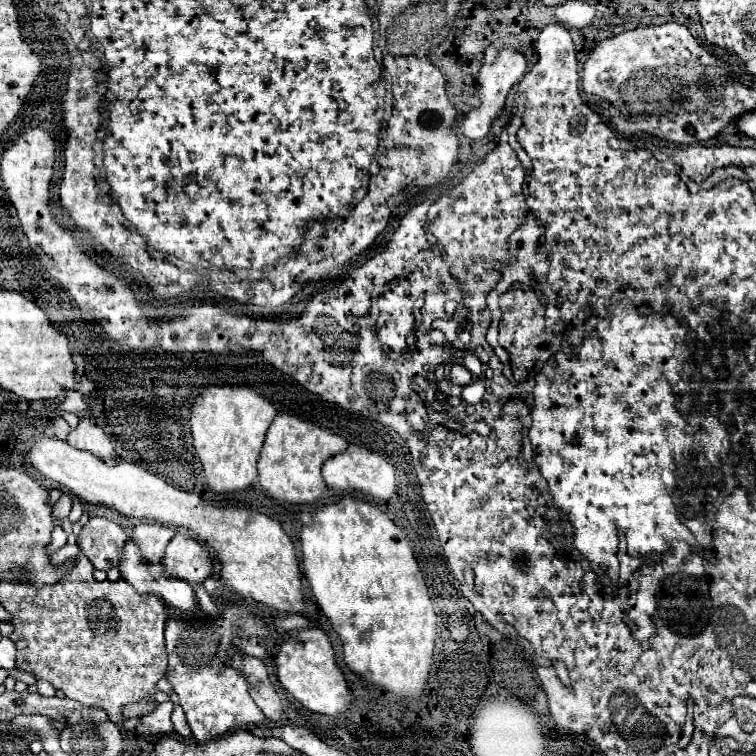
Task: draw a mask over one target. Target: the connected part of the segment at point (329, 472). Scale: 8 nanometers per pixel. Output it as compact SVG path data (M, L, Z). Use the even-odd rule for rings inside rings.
M350 443L346 447L346 451L330 457L322 465L322 477L324 477L326 485L332 489L340 489L340 491L352 489L352 491L370 495L372 499L388 501L396 493L396 471L392 471L392 469L396 469L396 467L390 461L386 461L382 455L374 455L372 449Z

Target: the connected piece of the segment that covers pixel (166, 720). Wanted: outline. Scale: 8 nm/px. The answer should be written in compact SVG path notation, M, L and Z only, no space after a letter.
M172 701L160 703L154 709L154 713L140 719L136 733L140 733L140 735L170 735L170 733L174 733L174 727L172 727L172 721L170 721L172 709L174 709Z

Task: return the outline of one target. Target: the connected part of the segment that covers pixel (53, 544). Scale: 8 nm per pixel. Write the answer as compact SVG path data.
M56 525L54 531L52 531L52 541L48 543L48 551L56 551L56 549L60 549L62 545L66 545L66 539L68 539L68 535L64 533L64 529L62 529L60 525Z

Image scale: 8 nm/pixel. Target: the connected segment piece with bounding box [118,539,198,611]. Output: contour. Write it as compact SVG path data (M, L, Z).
M126 539L124 551L120 551L120 563L118 563L120 575L138 591L138 593L154 593L156 597L164 599L168 605L180 609L180 611L190 611L198 607L194 591L188 583L182 579L170 577L160 563L148 563L140 547L134 539Z

